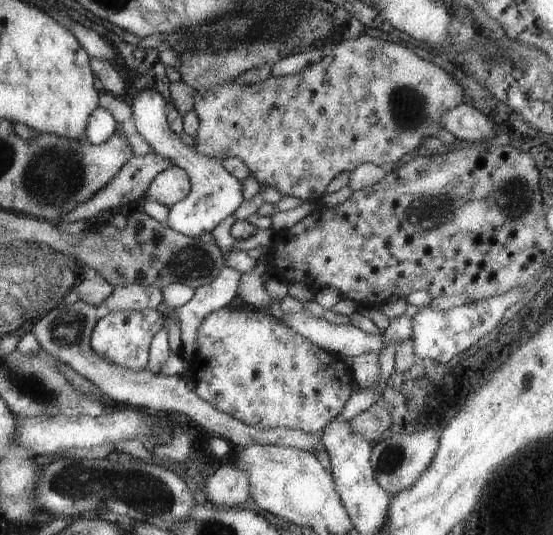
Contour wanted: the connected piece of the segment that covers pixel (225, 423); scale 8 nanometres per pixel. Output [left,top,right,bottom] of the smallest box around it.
[30,301,321,452]

